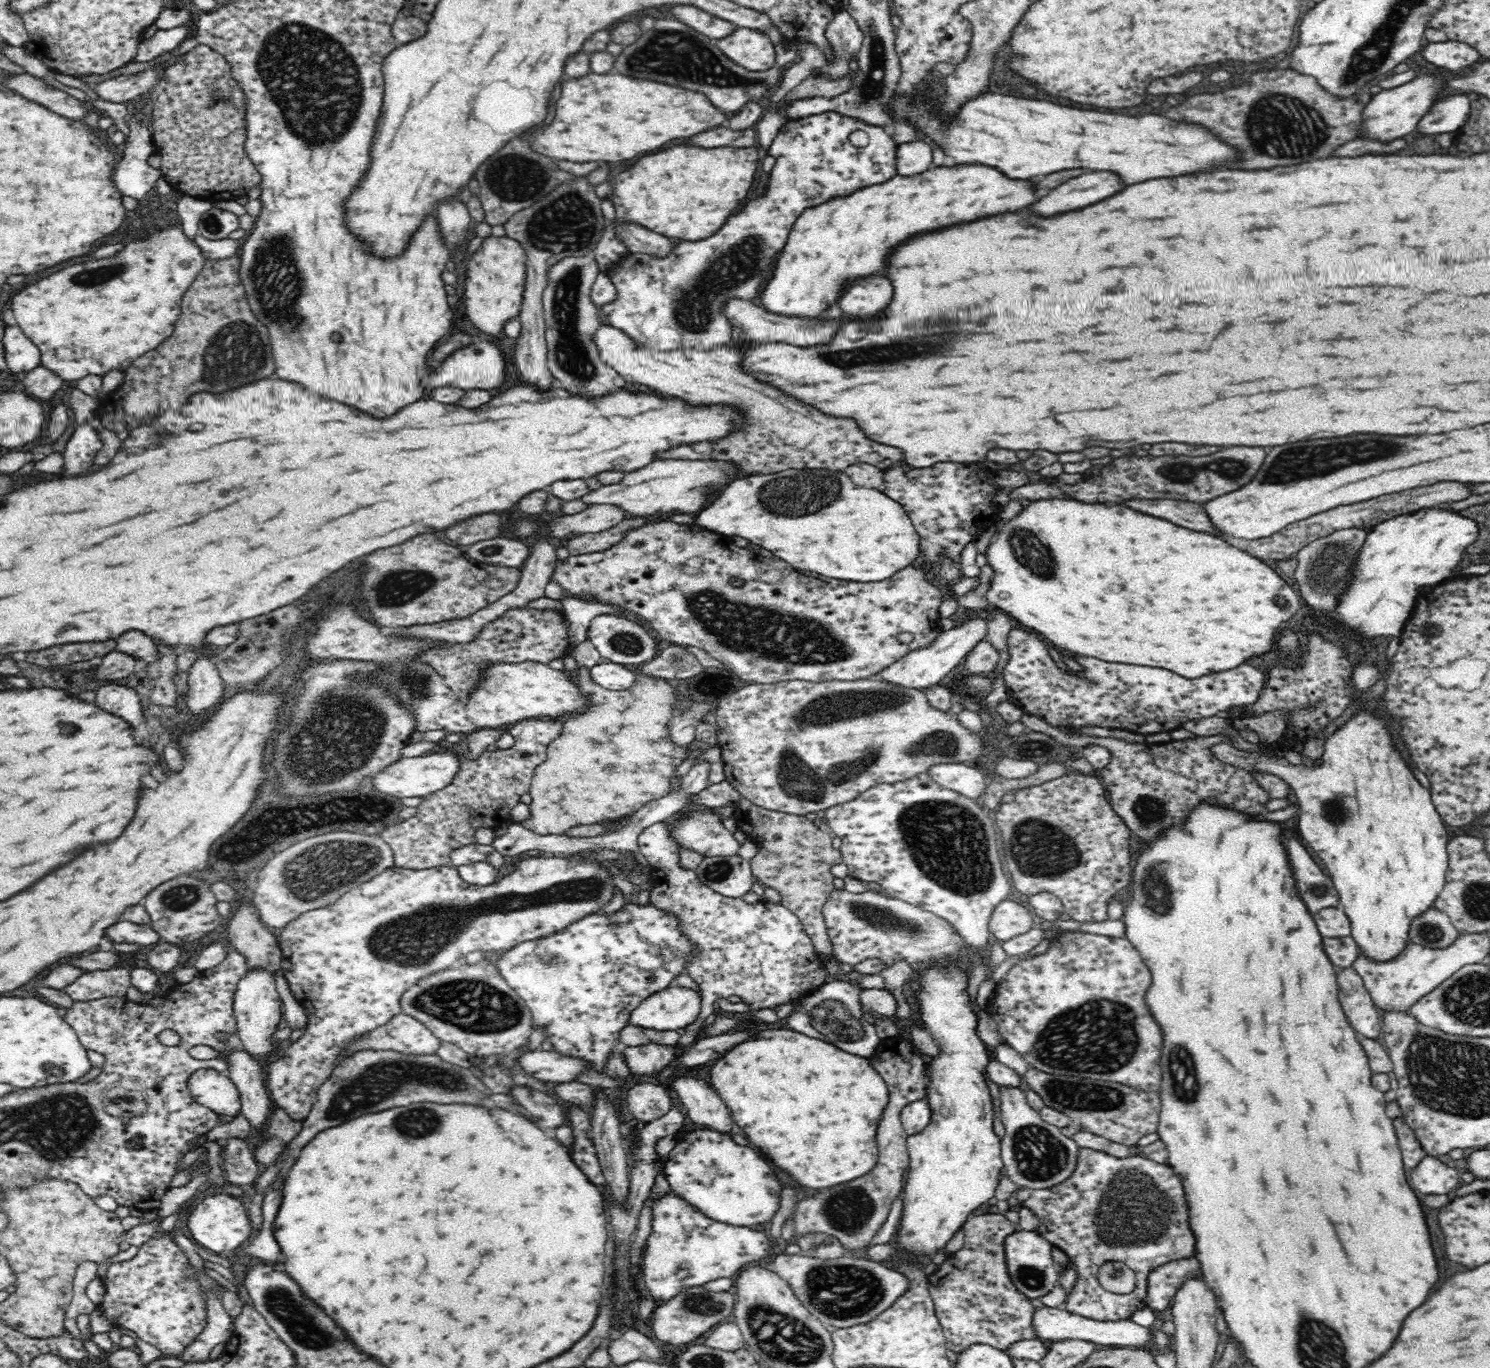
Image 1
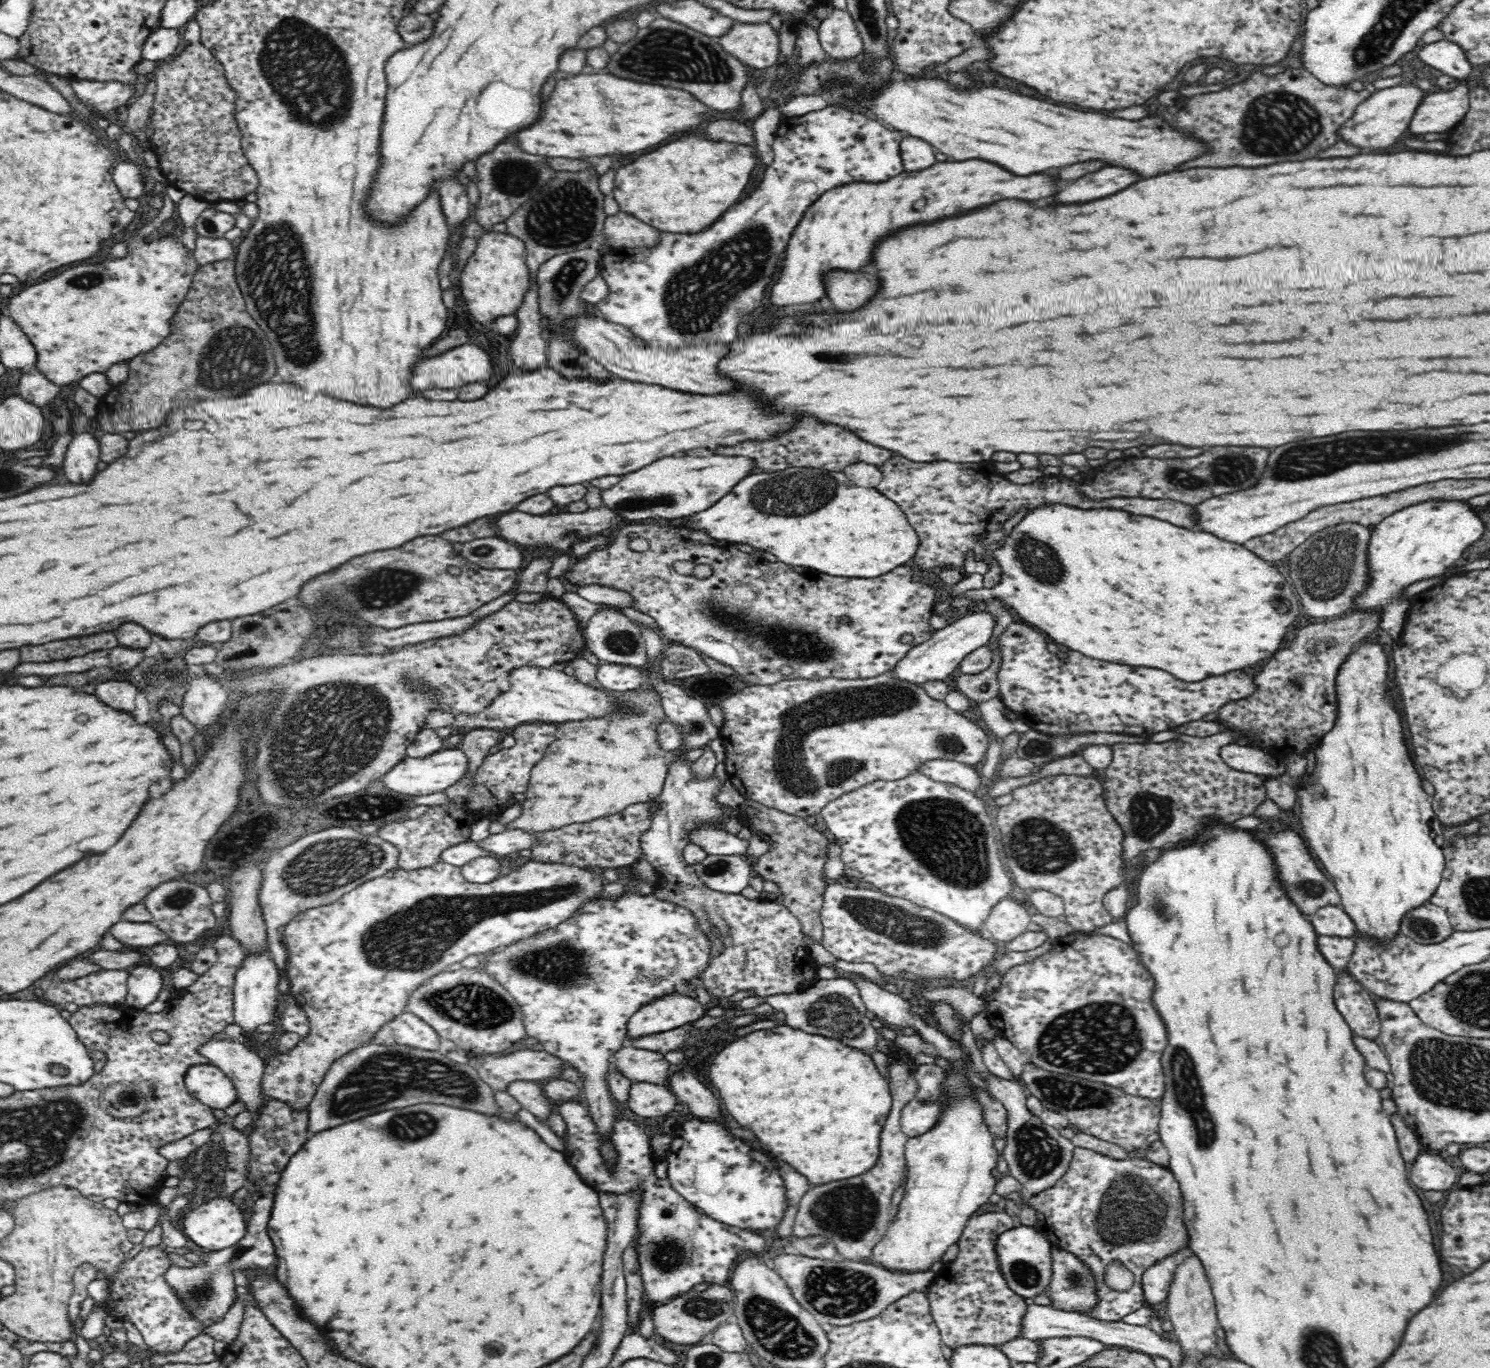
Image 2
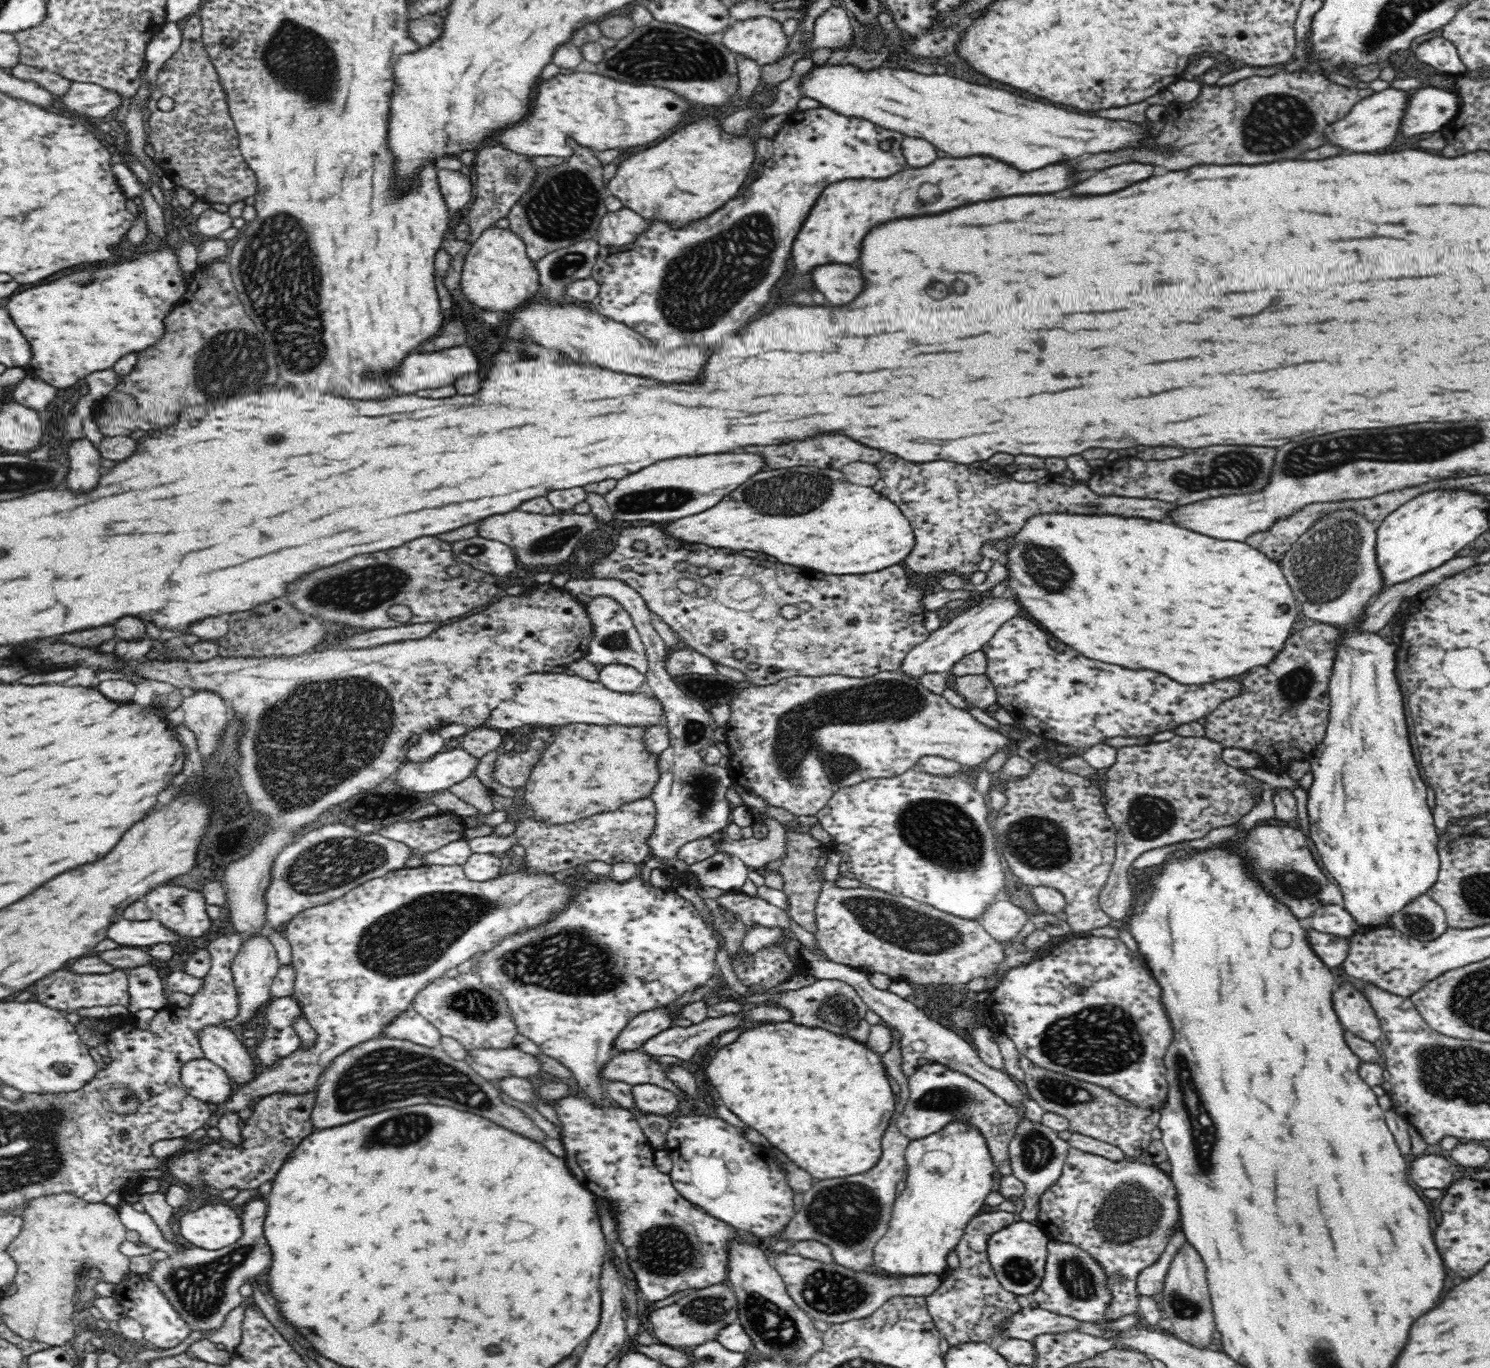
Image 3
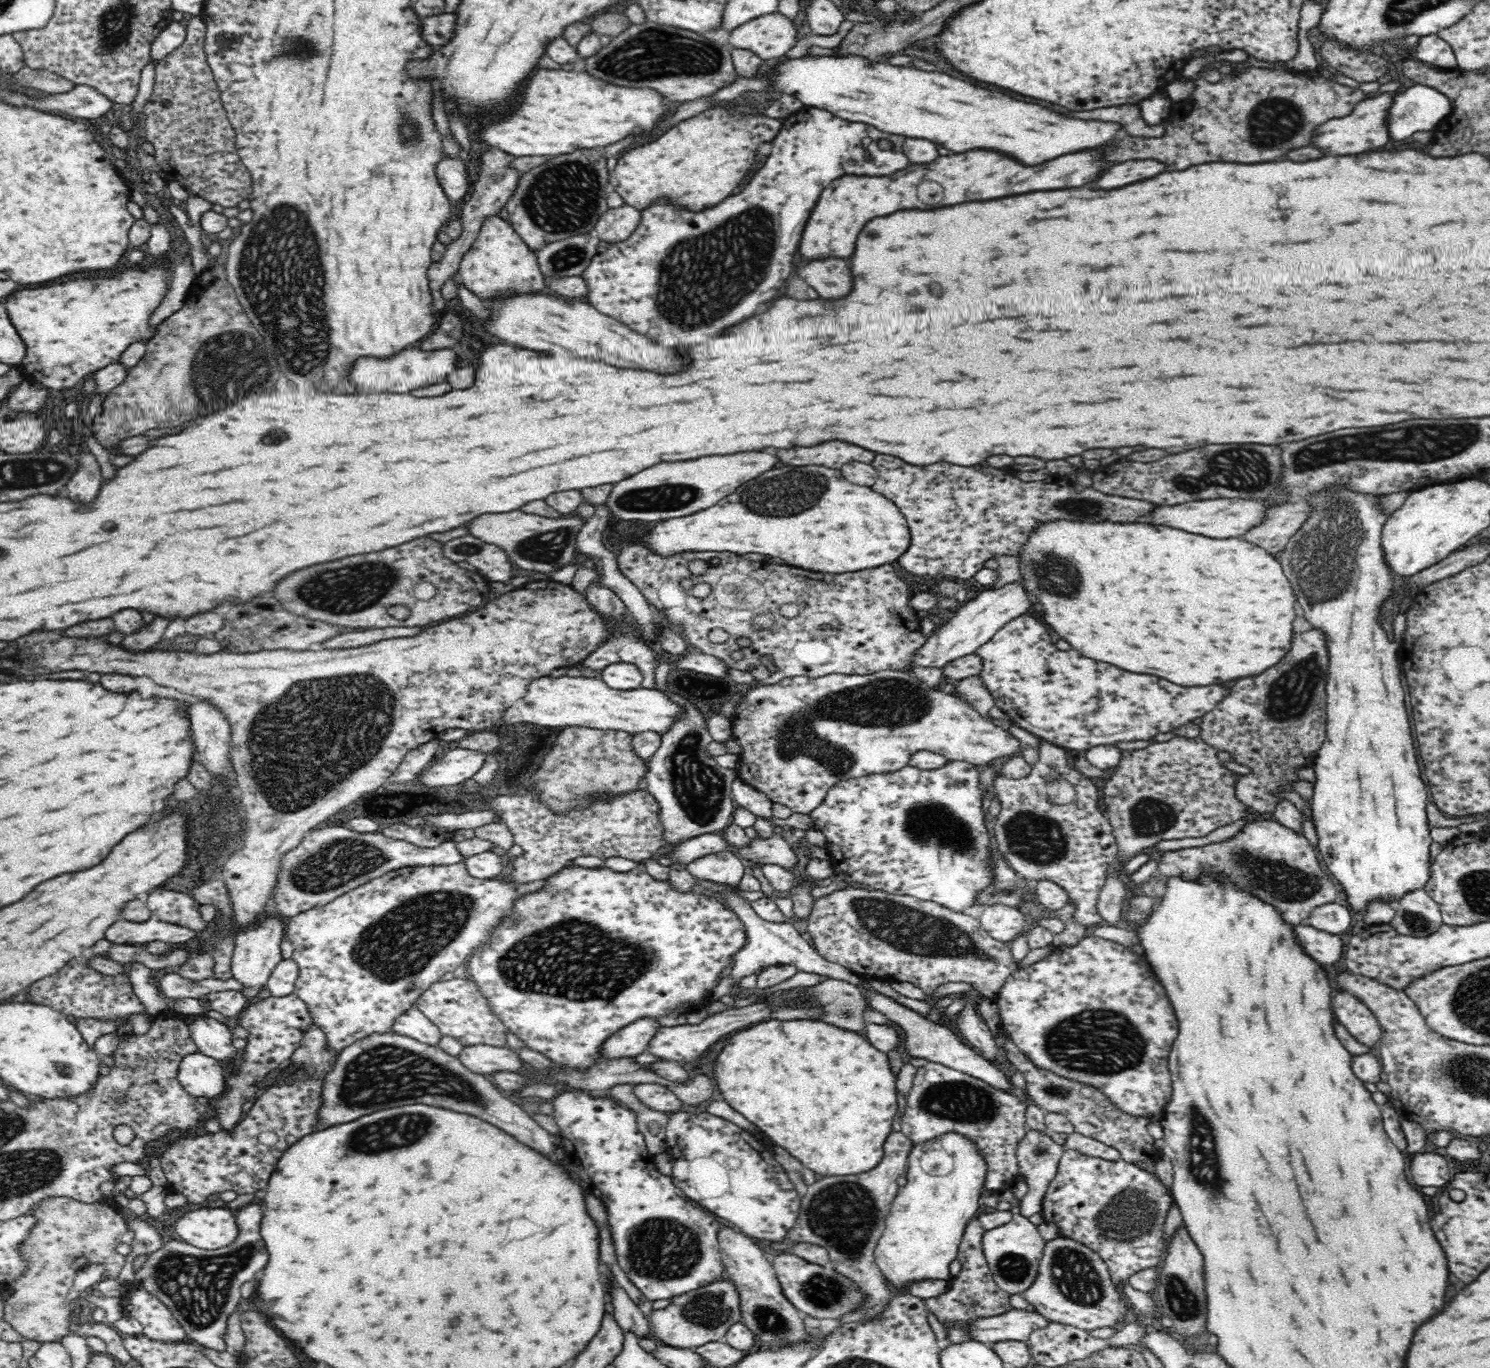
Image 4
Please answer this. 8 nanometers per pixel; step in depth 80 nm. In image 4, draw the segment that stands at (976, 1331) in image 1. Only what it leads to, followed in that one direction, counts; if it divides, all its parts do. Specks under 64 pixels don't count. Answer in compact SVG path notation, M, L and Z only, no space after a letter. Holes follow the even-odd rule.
M995 1211L993 1213L984 1213L968 1221L966 1225L958 1252L957 1260L962 1265L960 1274L948 1281L947 1289L936 1298L925 1299L927 1310L936 1314L937 1319L943 1324L962 1324L966 1322L966 1331L964 1327L952 1327L947 1332L947 1337L952 1343L964 1342L970 1340L967 1332L967 1323L978 1316L998 1316L1008 1312L1011 1307L1008 1303L1010 1293L999 1288L990 1274L987 1261L982 1252L982 1234L986 1230L1002 1226L1012 1220L1012 1211Z

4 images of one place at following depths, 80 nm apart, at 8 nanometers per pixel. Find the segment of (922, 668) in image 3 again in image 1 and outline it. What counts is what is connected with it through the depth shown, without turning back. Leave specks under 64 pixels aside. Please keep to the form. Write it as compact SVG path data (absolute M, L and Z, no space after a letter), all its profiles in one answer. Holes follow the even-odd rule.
M978 616L963 620L960 625L950 628L950 630L941 630L940 634L930 642L927 646L914 650L900 661L894 662L894 665L882 670L882 673L874 676L888 683L924 690L930 686L940 685L940 682L947 678L962 662L970 651L972 651L980 641L987 638L988 634L988 619Z

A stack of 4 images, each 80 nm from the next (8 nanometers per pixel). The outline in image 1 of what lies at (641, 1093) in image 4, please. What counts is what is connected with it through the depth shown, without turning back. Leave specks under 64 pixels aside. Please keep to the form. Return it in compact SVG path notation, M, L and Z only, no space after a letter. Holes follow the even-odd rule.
M635 1083L627 1089L626 1100L638 1126L659 1119L673 1107L668 1090L652 1083Z

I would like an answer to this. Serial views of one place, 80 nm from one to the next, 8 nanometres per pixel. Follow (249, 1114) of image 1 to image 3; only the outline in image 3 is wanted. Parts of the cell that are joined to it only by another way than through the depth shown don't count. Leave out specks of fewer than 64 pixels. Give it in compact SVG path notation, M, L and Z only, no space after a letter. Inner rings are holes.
M218 1024L198 1030L198 1044L204 1057L222 1067L235 1087L247 1086L258 1074L254 1057L228 1027Z

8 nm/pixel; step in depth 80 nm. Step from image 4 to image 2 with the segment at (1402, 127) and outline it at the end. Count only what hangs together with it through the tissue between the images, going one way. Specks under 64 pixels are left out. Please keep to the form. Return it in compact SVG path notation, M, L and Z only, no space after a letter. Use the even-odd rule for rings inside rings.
M1463 79L1452 90L1434 90L1424 94L1420 100L1414 118L1410 120L1410 132L1428 134L1428 132L1446 132L1469 108L1468 83Z

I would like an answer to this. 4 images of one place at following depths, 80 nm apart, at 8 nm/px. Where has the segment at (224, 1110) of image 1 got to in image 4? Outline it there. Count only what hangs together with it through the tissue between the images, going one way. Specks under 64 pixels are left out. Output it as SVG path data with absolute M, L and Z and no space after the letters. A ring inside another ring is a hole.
M198 1051L182 1057L177 1077L186 1092L211 1100L224 1092L224 1072L223 1064Z

